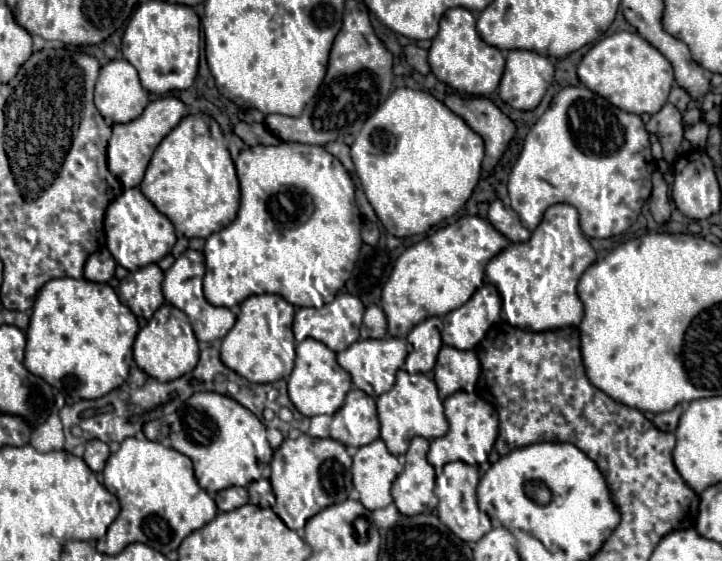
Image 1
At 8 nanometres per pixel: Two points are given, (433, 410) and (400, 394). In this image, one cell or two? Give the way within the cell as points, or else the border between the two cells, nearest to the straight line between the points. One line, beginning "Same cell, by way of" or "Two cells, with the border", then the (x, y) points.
Same cell, by way of (435, 404)

